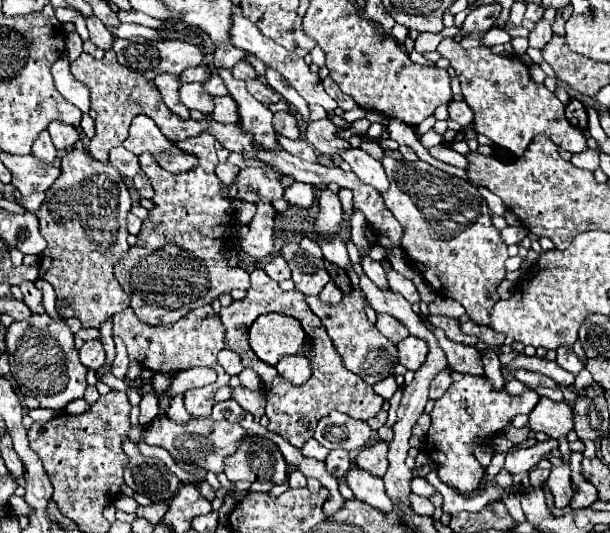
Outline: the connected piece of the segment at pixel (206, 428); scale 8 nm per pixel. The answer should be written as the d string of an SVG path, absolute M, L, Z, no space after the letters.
M163 399L159 401L159 415L153 419L153 423L147 427L147 433L145 433L145 441L149 445L157 445L157 447L163 447L171 453L171 457L175 461L183 461L183 463L191 463L191 465L197 465L197 467L203 467L207 471L213 471L213 473L221 473L225 471L225 459L231 457L239 443L249 437L249 433L237 425L237 423L227 423L227 421L213 421L211 417L205 417L205 419L197 419L193 417L189 423L175 423L171 421L169 417L165 417L165 411L169 407L169 401Z

